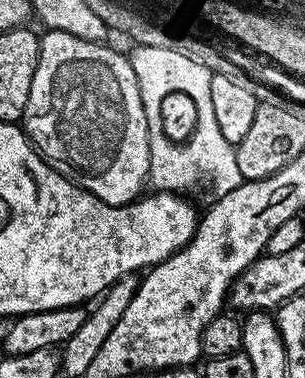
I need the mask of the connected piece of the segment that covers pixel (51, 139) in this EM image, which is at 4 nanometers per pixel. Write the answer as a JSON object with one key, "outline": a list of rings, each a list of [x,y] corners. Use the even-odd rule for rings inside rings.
{"outline":[[[62,30],[42,32],[40,39],[35,79],[31,79],[31,95],[23,118],[23,128],[30,142],[52,163],[55,171],[103,203],[128,205],[138,200],[141,184],[146,184],[149,175],[149,132],[139,83],[128,56],[108,49],[108,44],[76,38]]]}

